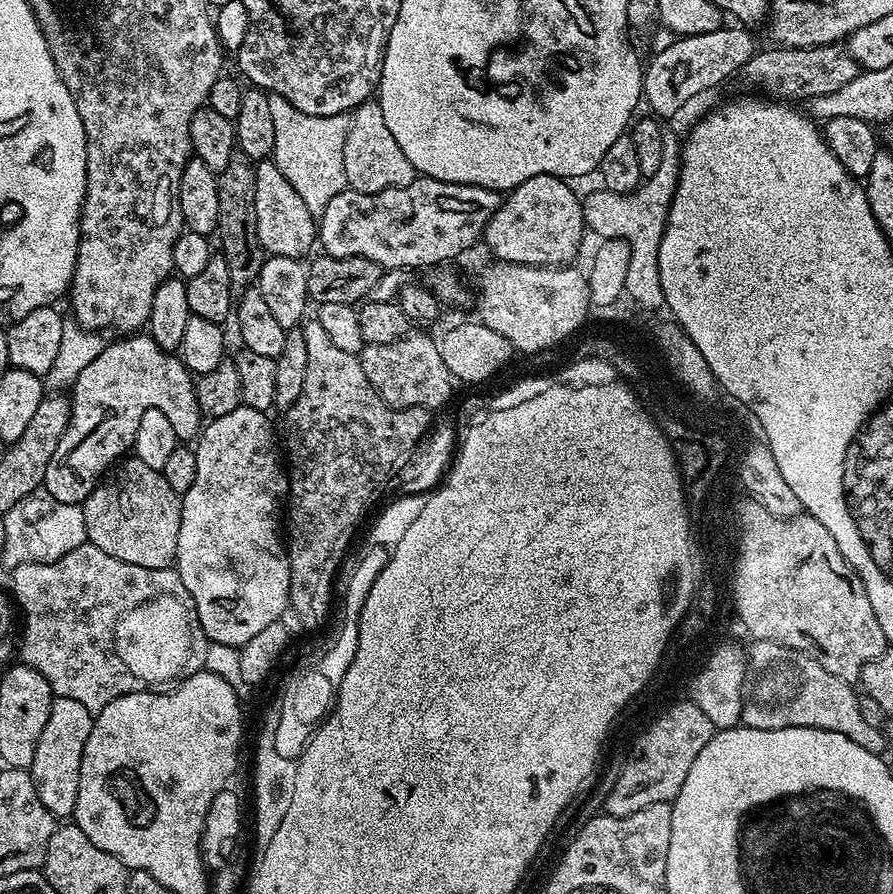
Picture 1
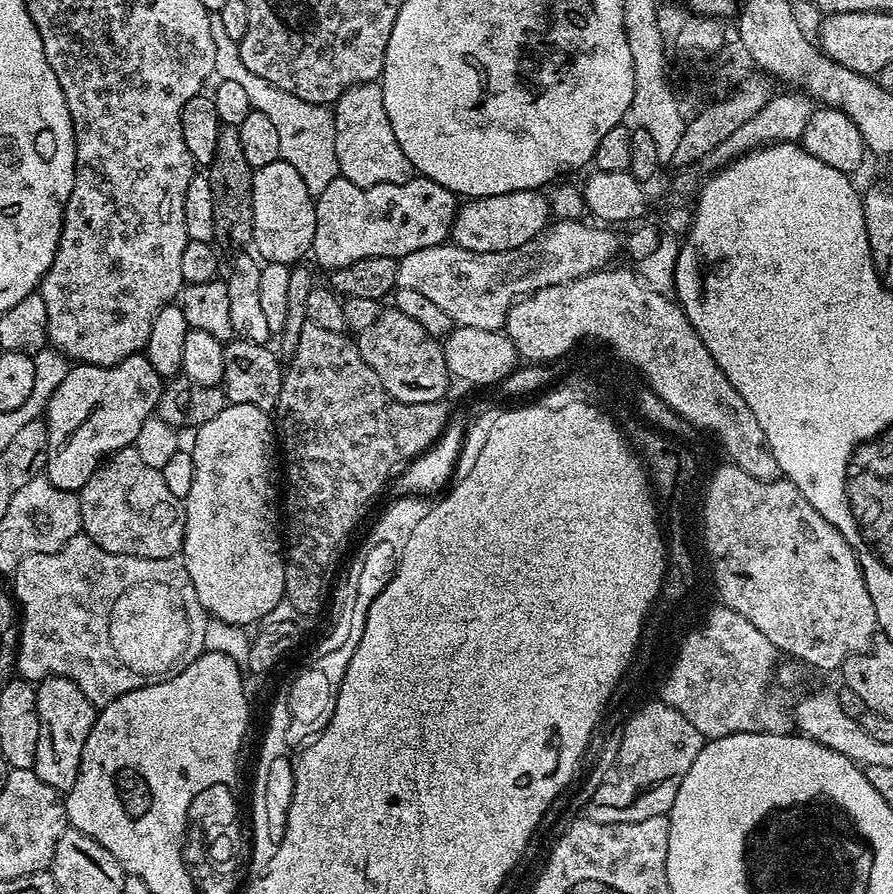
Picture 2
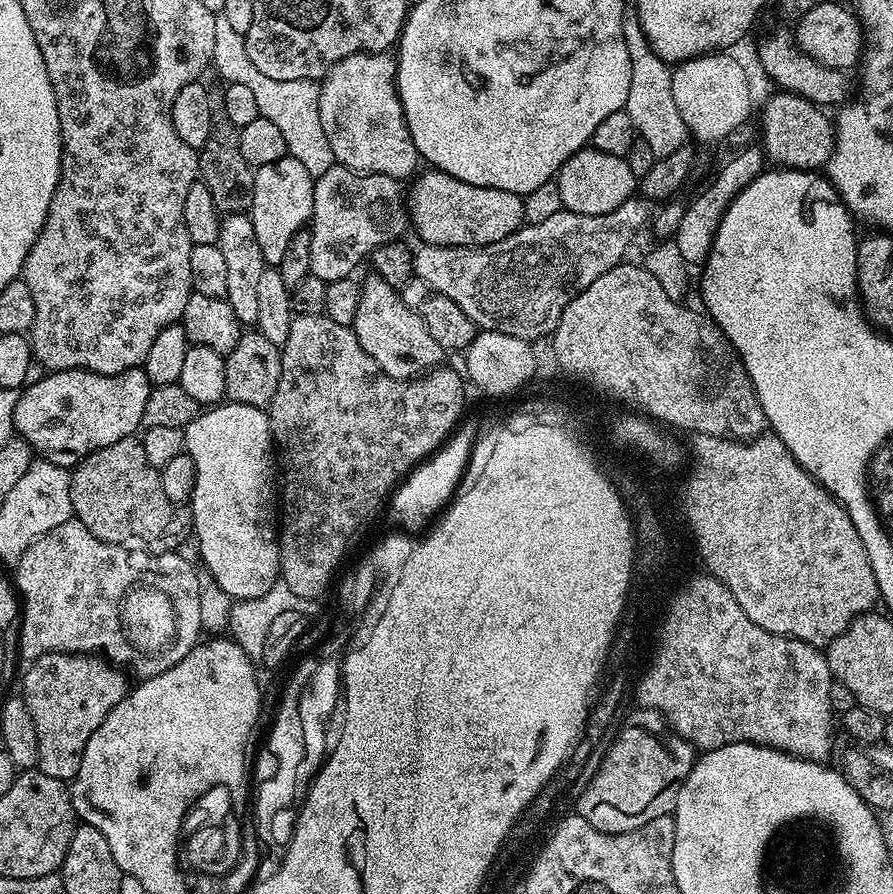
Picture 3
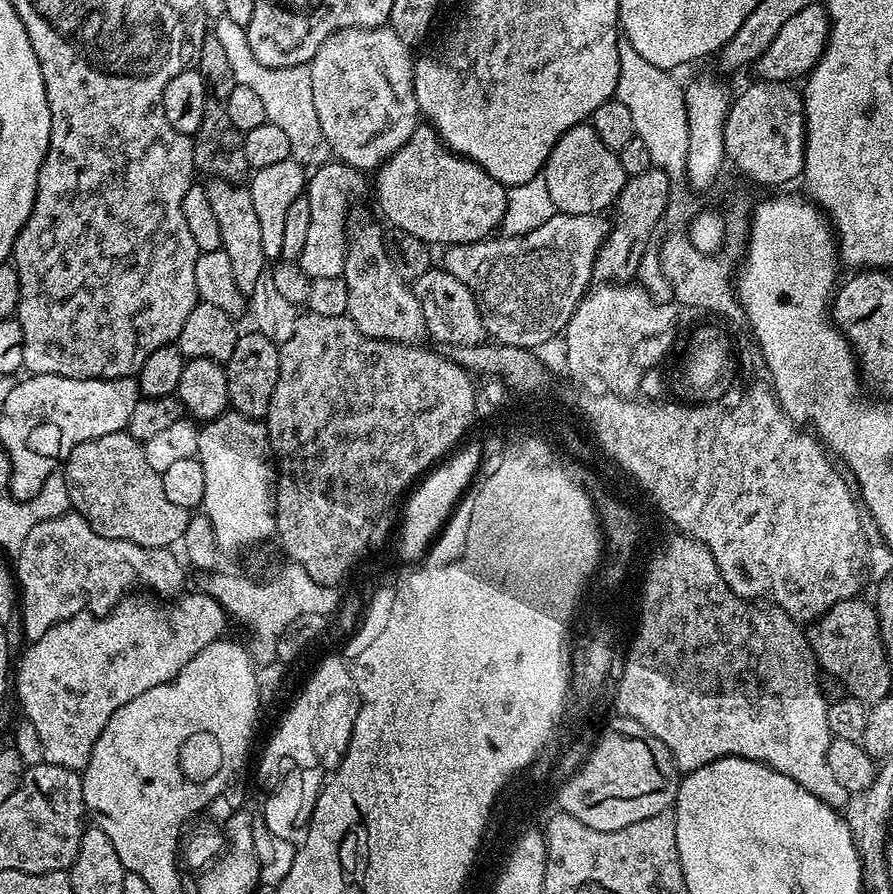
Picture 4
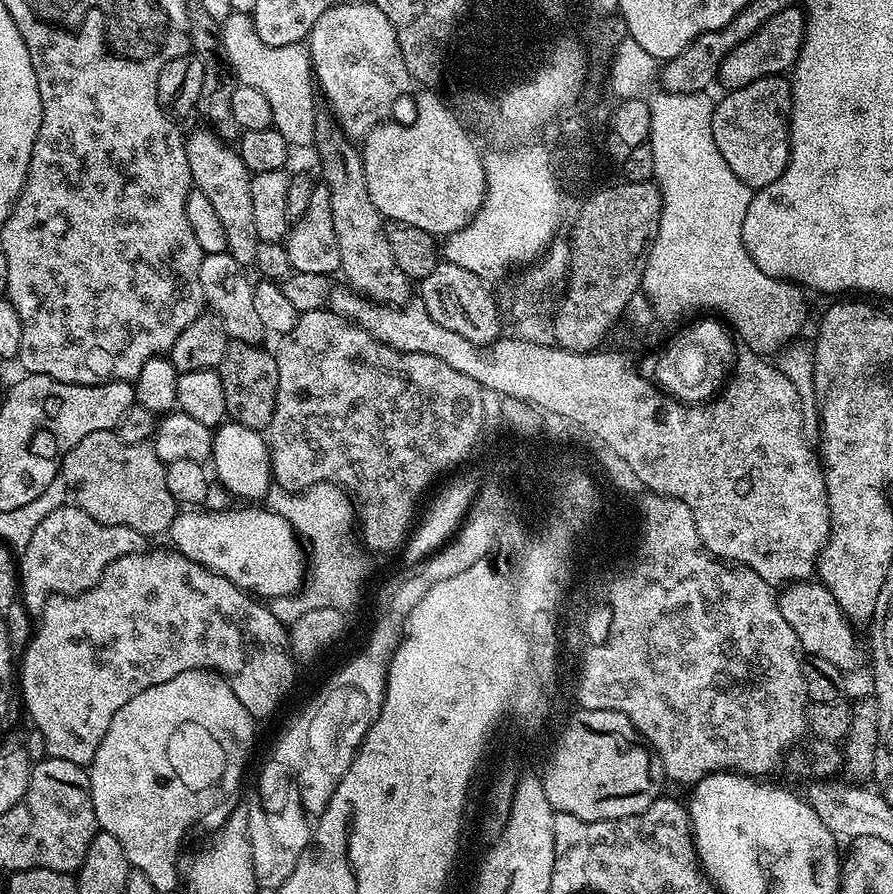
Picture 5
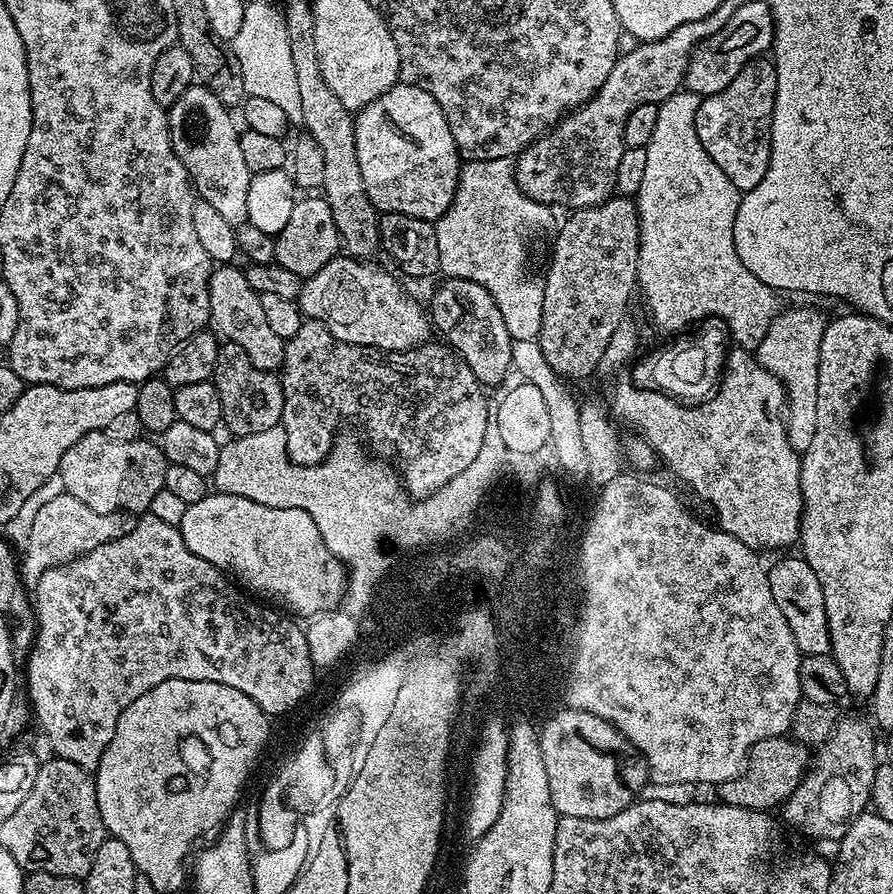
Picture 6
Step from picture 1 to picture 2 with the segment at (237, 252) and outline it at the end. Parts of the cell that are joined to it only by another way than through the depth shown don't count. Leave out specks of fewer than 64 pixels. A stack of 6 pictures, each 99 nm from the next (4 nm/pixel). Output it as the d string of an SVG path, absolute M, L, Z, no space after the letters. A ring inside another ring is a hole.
M229 124L223 125L218 134L218 150L210 165L210 179L214 190L214 226L216 227L216 240L225 240L228 244L248 244L254 230L254 198L252 197L252 174L254 169L247 164L242 154L239 130Z

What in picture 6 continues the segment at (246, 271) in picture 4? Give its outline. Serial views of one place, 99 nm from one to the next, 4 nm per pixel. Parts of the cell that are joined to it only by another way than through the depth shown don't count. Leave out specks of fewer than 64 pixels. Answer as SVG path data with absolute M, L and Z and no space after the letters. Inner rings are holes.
M196 82L185 88L184 93L166 111L174 154L178 154L182 166L186 166L195 195L210 202L210 206L214 206L226 222L234 226L248 223L246 190L250 190L250 173L239 145L241 133L238 124L236 128L228 113L231 112L229 105L218 102L210 90Z

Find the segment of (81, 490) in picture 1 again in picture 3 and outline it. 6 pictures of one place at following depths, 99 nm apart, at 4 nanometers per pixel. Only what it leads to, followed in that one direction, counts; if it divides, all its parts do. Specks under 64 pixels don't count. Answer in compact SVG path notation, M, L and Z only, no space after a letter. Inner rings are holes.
M143 367L131 368L109 376L87 372L85 368L65 372L49 371L40 380L32 380L20 392L12 426L15 435L25 440L32 447L33 453L39 454L52 464L71 470L94 450L133 435L137 431L135 428L139 429L143 425L146 398L150 398L153 387Z

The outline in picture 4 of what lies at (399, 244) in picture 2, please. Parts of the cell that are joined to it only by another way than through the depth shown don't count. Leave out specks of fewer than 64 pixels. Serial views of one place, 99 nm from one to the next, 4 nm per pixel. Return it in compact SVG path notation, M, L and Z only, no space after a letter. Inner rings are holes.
M339 162L321 163L313 172L316 173L313 176L311 173L306 180L306 195L310 202L310 227L306 234L306 246L302 246L302 254L298 261L309 281L344 275L350 227L348 203L352 200L352 191L355 190L361 176L357 169Z

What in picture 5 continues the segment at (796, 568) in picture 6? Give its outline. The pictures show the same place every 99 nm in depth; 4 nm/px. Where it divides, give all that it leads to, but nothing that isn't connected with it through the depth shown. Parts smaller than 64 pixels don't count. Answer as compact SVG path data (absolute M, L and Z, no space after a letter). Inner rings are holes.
M793 582L783 589L778 596L782 618L790 622L790 630L798 634L800 647L808 656L826 658L833 666L838 666L846 674L852 671L864 660L864 652L860 649L860 640L856 637L853 621L848 619L834 594L819 582Z

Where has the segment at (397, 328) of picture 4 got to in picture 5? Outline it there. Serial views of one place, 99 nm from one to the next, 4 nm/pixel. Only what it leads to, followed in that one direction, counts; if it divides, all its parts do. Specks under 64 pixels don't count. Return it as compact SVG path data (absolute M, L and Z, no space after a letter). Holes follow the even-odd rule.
M317 119L316 138L320 148L320 172L324 175L322 182L330 190L330 214L334 218L334 238L338 238L340 272L348 279L345 280L347 287L359 292L364 299L374 304L403 306L409 303L411 296L408 295L411 292L413 295L414 288L408 276L396 268L384 233L386 221L374 202L370 202L361 149L328 120Z

